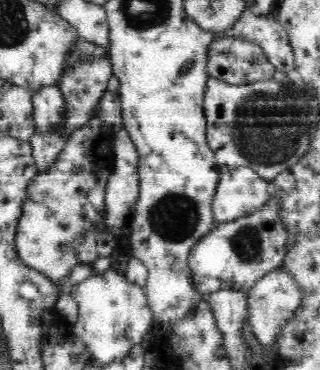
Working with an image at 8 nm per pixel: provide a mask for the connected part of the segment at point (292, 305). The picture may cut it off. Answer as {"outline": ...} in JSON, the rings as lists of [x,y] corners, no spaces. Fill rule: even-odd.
{"outline":[[[285,269],[263,277],[248,293],[249,321],[261,343],[274,343],[282,322],[288,321],[297,308],[299,293]]]}

